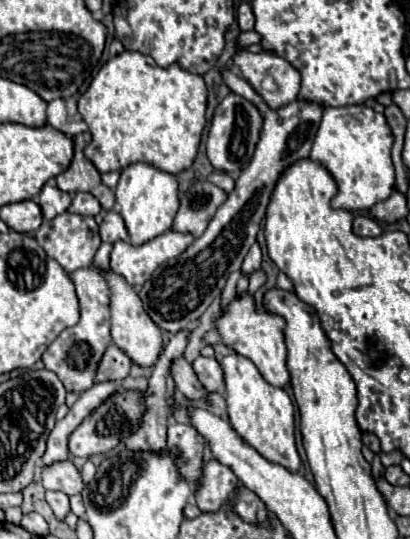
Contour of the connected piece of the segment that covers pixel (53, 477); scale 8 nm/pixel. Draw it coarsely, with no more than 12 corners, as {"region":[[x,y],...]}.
{"region":[[70,460],[42,468],[46,490],[80,494],[84,482]]}

